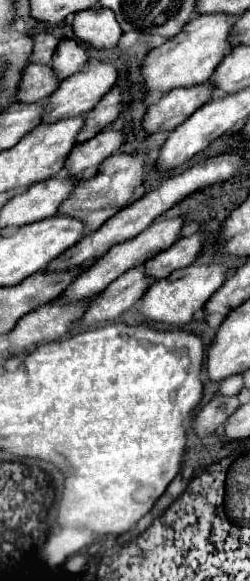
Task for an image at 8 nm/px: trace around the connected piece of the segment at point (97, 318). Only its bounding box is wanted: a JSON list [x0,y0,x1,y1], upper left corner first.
[80,267,154,325]

